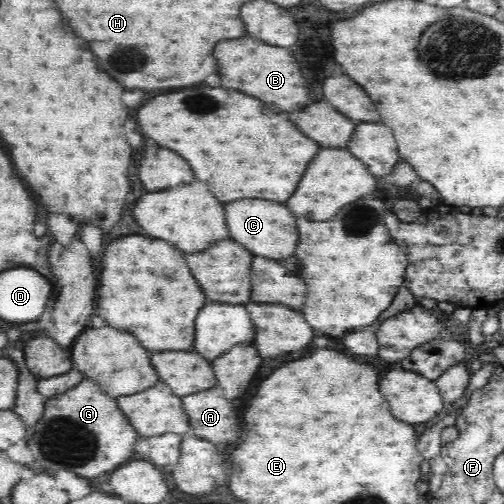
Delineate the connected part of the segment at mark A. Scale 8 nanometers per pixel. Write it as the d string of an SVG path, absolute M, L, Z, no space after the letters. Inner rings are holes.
M219 386L181 396L181 405L186 413L190 434L214 444L234 442L238 438L238 414L232 404L222 396Z

